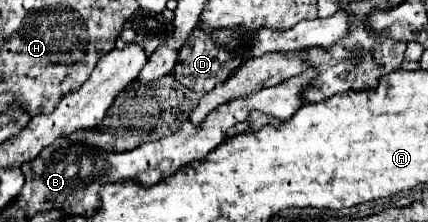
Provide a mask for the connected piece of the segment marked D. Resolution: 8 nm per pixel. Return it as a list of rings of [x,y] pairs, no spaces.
[[[195,29],[189,35],[189,39],[185,41],[185,47],[181,47],[179,51],[177,67],[173,69],[173,77],[187,89],[209,93],[217,83],[227,81],[233,75],[233,71],[237,71],[237,67],[241,65],[243,65],[241,59],[233,59],[233,55],[229,55],[229,51],[225,51],[223,45],[213,43],[209,35],[205,35],[201,29]]]

